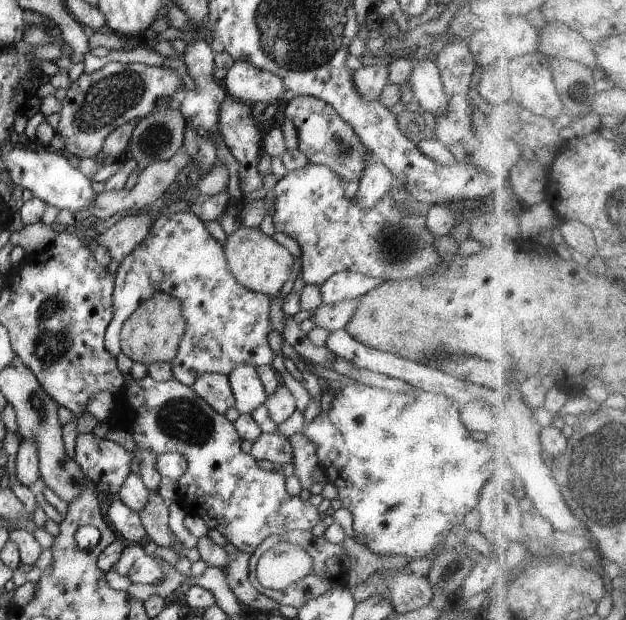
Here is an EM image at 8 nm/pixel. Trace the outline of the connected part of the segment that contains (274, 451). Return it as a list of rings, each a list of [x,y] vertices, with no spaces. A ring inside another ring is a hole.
[[[279,432],[264,433],[253,442],[250,454],[257,460],[269,459],[273,464],[291,464],[294,451],[289,439]]]

